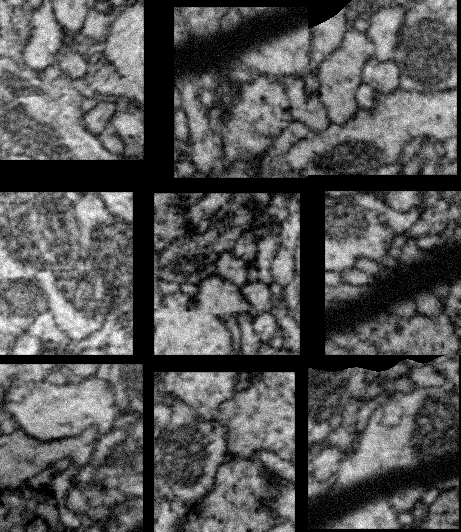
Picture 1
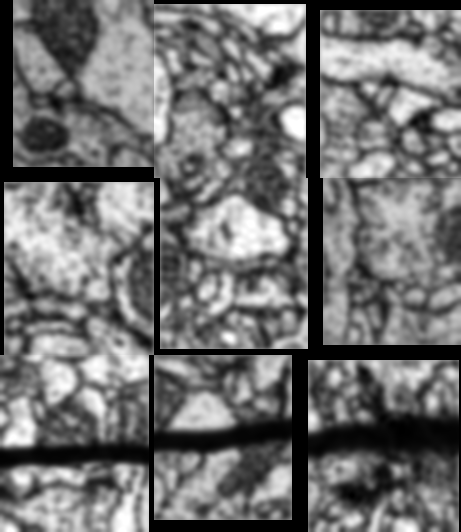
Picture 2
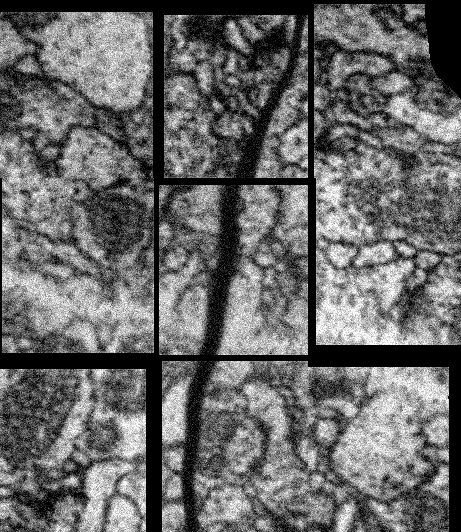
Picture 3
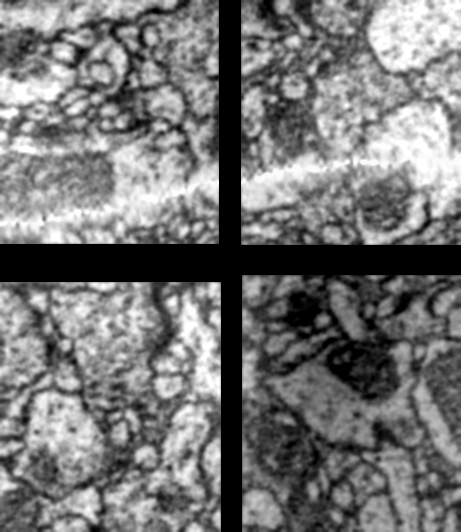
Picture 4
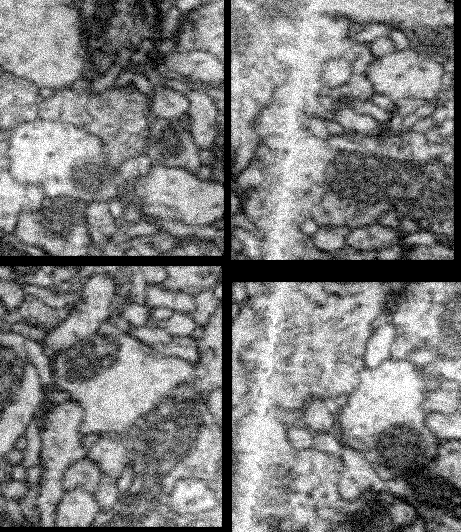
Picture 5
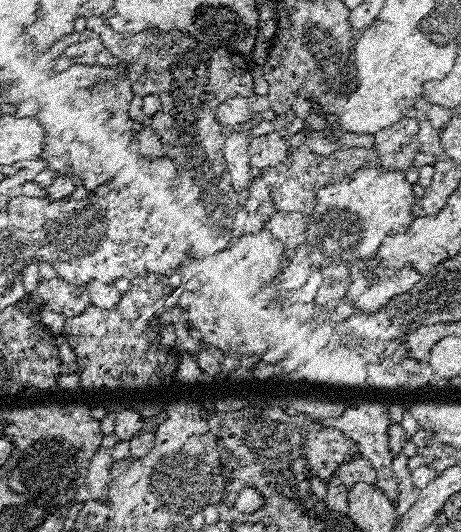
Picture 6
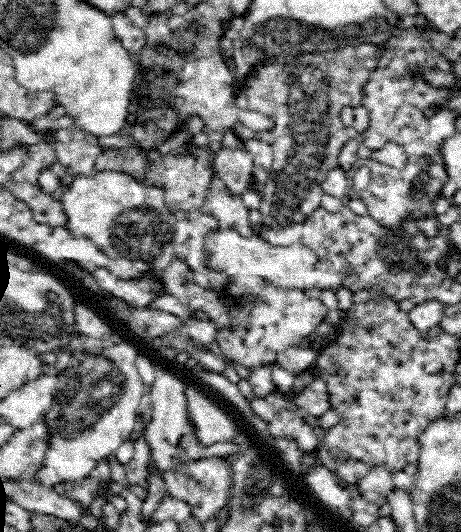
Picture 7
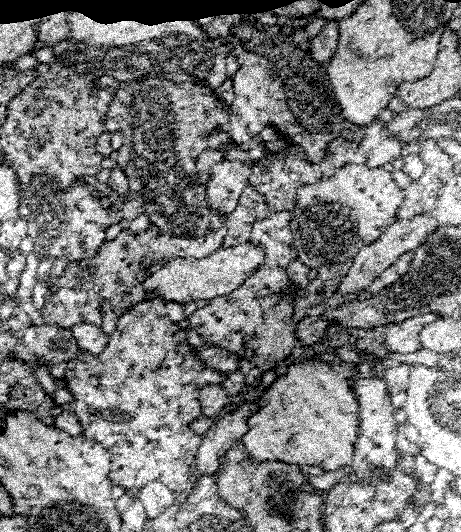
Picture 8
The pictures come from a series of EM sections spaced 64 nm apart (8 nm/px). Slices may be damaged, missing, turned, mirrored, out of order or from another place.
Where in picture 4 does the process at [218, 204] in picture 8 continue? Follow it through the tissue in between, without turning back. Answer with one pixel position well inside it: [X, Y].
[294, 87]

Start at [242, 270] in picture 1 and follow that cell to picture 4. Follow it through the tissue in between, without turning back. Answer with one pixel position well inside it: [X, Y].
[66, 378]

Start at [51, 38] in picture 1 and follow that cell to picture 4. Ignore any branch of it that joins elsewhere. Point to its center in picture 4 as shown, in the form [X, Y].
[151, 506]

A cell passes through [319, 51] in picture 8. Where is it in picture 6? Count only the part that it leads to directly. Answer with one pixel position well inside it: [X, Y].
[364, 15]

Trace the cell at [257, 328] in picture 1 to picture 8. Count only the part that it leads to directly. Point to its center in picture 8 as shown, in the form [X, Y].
[162, 525]

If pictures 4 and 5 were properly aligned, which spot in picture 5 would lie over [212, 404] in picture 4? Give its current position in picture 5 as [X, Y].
[216, 383]

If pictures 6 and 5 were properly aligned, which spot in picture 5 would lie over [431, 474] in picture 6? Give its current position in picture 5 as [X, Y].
[8, 492]

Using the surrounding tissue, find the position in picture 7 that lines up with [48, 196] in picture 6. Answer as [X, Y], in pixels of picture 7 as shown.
[434, 221]

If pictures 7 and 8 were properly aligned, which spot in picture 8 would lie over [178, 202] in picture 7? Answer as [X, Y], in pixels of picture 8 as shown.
[288, 203]

